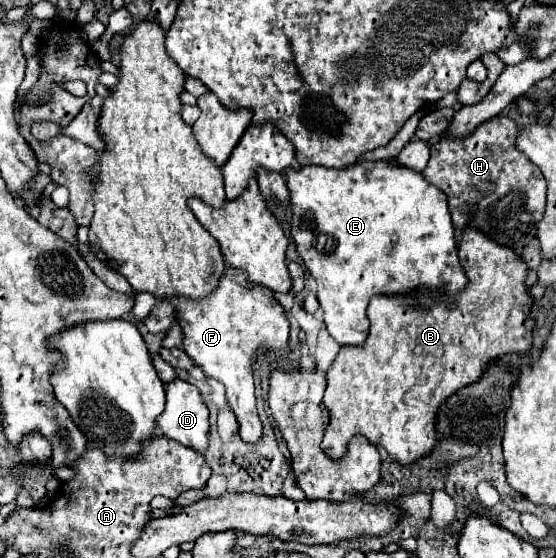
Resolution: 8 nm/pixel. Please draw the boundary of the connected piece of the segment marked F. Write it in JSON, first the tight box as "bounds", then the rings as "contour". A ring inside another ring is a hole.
{"bounds":[178,267,288,445],"contour":[[[228,267],[224,271],[224,277],[216,289],[216,293],[212,293],[212,297],[208,297],[208,301],[178,301],[178,323],[184,331],[184,343],[182,349],[190,355],[190,359],[204,371],[206,377],[220,381],[226,387],[226,399],[230,409],[234,411],[234,415],[238,417],[240,423],[240,437],[244,443],[256,445],[262,437],[262,421],[258,417],[256,411],[256,397],[254,397],[254,379],[252,379],[252,365],[256,361],[258,355],[262,355],[266,349],[282,349],[288,345],[288,317],[282,309],[282,305],[276,301],[274,291],[258,285],[258,283],[250,283],[248,275],[244,271],[238,271],[234,267]]]}

